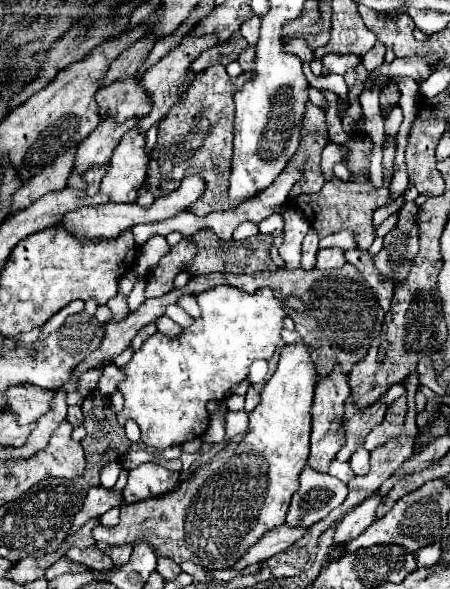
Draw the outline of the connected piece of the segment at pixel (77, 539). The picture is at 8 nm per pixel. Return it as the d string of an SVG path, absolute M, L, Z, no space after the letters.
M90 519L84 527L80 527L78 531L74 531L72 535L66 537L66 541L62 543L62 551L68 551L70 547L80 547L80 549L86 549L86 547L92 547L96 545L96 541L92 539L92 527L98 527L98 519Z

